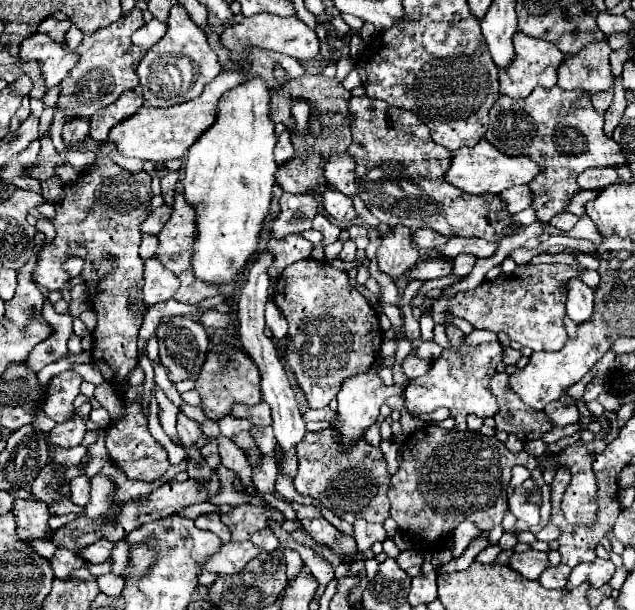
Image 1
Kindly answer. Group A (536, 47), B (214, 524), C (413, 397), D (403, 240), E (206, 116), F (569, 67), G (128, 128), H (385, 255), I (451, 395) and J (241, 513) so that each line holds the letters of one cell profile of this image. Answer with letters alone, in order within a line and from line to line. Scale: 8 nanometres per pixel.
A
B
C I
D H
E G
F
J

